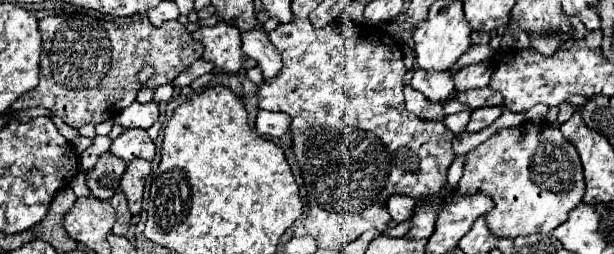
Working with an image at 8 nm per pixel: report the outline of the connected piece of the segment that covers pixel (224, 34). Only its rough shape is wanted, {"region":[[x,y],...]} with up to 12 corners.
{"region":[[225,21],[199,27],[203,57],[223,73],[243,67],[241,31]]}

